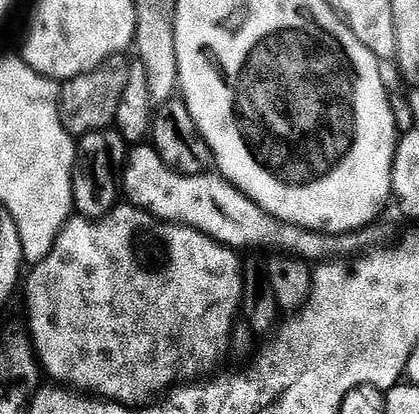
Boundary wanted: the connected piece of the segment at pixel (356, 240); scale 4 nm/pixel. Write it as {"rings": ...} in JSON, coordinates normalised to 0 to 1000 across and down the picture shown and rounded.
{"rings":[[[337,345],[308,367],[305,386],[296,403],[291,430],[291,457],[303,483],[329,505],[346,505],[365,524],[379,524],[387,534],[413,534],[420,543],[442,543],[456,553],[470,553],[477,563],[489,563],[494,572],[508,572],[525,592],[539,592],[556,606],[573,601],[601,601],[621,606],[630,601],[678,601],[680,614],[699,623],[737,635],[764,635],[783,626],[838,623],[842,616],[866,614],[890,597],[905,594],[916,572],[916,563],[900,548],[871,548],[847,563],[747,563],[740,553],[716,553],[706,543],[687,543],[680,534],[666,534],[661,524],[647,524],[625,500],[616,500],[563,449],[539,435],[539,430],[499,413],[442,428],[437,418],[422,418],[408,408],[382,379],[382,370],[353,345]]]}

